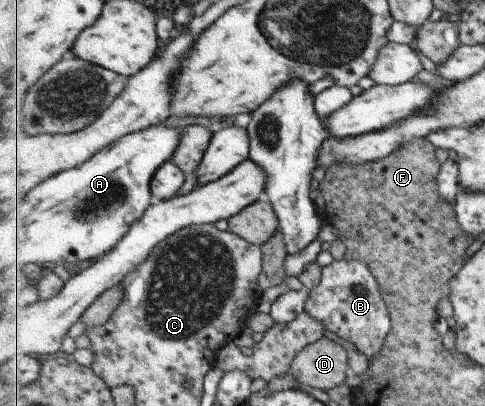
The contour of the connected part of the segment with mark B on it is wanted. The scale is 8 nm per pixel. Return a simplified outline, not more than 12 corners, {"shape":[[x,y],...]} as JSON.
{"shape":[[334,259],[305,311],[367,358],[393,320],[368,265]]}

